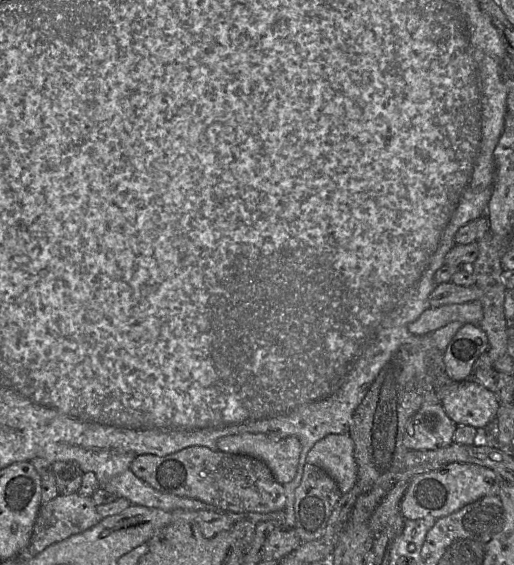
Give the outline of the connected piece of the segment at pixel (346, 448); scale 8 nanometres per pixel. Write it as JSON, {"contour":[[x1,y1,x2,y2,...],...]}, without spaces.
{"contour":[[349,433,322,438,309,451,306,461,327,472,336,481,341,494,349,492,357,482,354,442]]}

